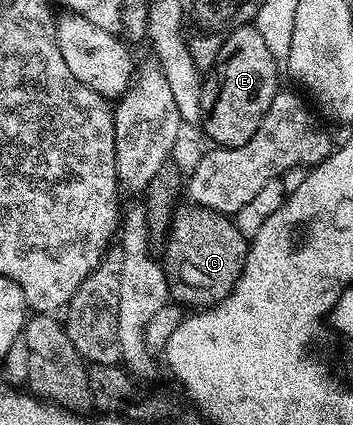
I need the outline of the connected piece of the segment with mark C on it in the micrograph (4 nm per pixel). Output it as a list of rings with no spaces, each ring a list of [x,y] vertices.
[[[187,201],[176,206],[171,217],[171,230],[165,236],[167,248],[161,254],[163,271],[167,275],[169,291],[180,304],[192,303],[192,308],[203,309],[223,300],[231,291],[235,290],[235,283],[243,274],[243,266],[247,260],[248,236],[243,235],[235,224],[234,218],[222,215],[211,209],[196,207]]]

